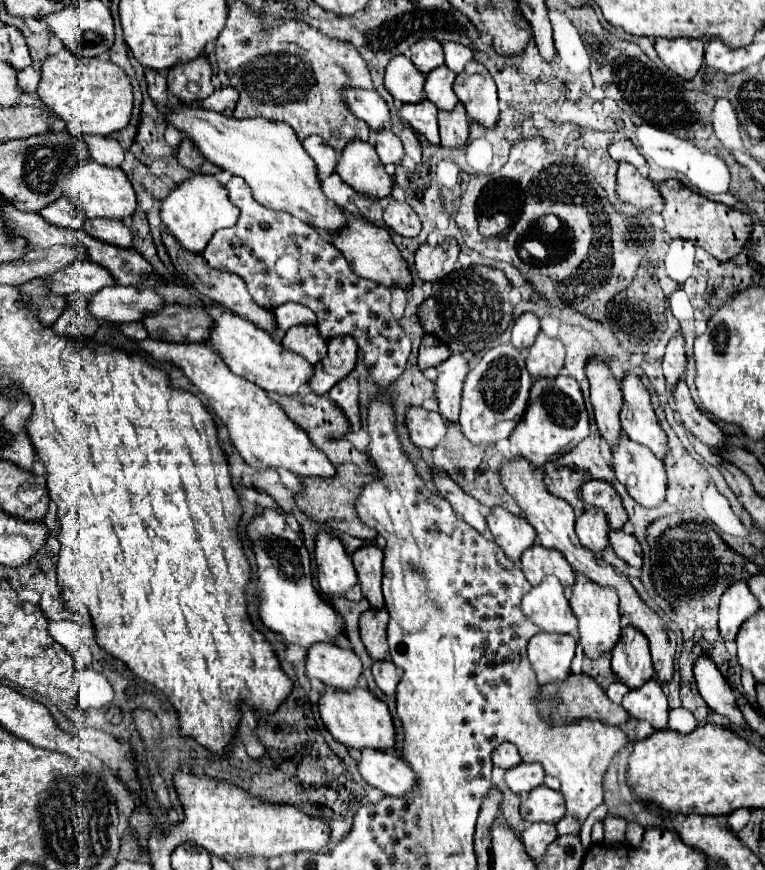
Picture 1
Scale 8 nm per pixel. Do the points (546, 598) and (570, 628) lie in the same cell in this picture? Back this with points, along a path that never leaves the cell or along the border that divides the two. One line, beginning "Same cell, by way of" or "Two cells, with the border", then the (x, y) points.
Same cell, by way of (553, 616)

